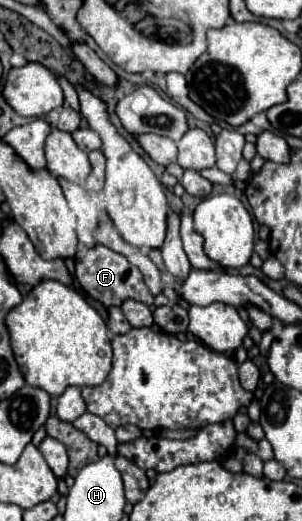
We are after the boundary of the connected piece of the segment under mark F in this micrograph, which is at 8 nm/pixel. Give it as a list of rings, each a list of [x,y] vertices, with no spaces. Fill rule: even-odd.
[[[83,243],[77,245],[77,253],[75,253],[75,277],[81,283],[81,287],[99,303],[103,303],[105,307],[111,305],[121,305],[125,299],[135,299],[141,301],[145,305],[153,305],[153,295],[149,293],[141,271],[131,265],[127,261],[125,255],[115,253],[111,249],[107,249],[105,245],[97,243],[93,247],[85,247]]]

